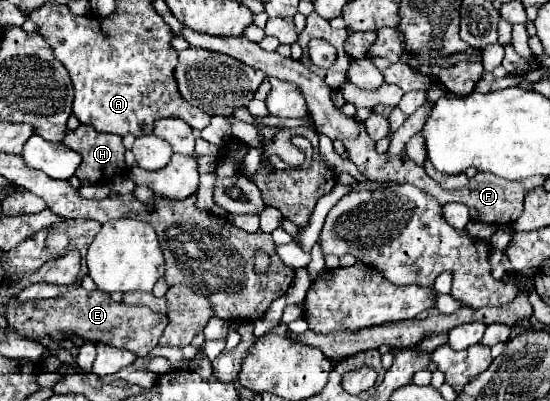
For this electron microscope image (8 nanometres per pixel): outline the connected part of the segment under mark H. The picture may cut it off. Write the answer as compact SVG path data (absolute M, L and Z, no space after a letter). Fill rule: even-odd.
M80 126L74 132L66 132L64 144L82 156L76 176L84 186L106 184L116 174L126 172L126 150L118 134L100 134L90 126Z

